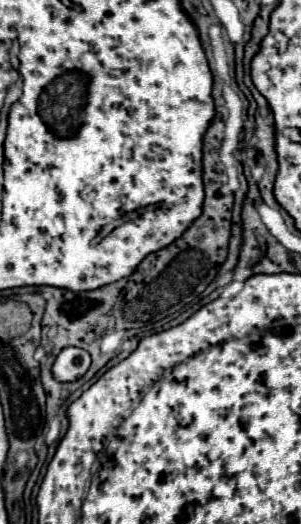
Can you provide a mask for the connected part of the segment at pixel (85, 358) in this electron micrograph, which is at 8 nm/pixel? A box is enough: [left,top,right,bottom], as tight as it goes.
[52,346,90,382]

